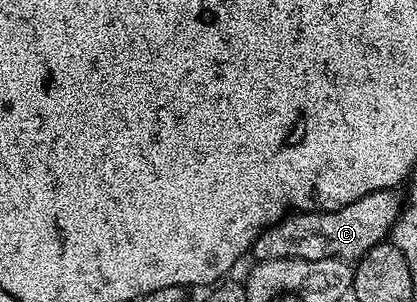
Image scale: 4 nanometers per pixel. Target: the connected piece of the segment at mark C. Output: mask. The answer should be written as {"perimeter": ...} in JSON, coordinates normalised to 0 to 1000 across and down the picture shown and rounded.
{"perimeter":[[[916,623],[875,642],[875,656],[837,682],[818,682],[818,695],[691,709],[612,791],[607,848],[614,864],[674,854],[715,861],[799,854],[859,868],[868,848],[885,841],[885,828],[894,828],[894,815],[921,805],[935,785],[938,755],[952,735],[959,699],[959,639]]]}

